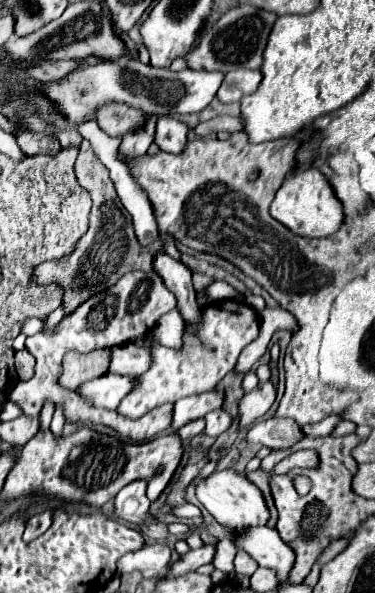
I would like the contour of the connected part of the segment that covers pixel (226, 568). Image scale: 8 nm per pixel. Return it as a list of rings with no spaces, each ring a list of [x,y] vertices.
[[[220,540],[218,550],[214,556],[214,566],[222,570],[224,574],[230,574],[234,570],[234,556],[236,556],[236,546],[232,540]]]

